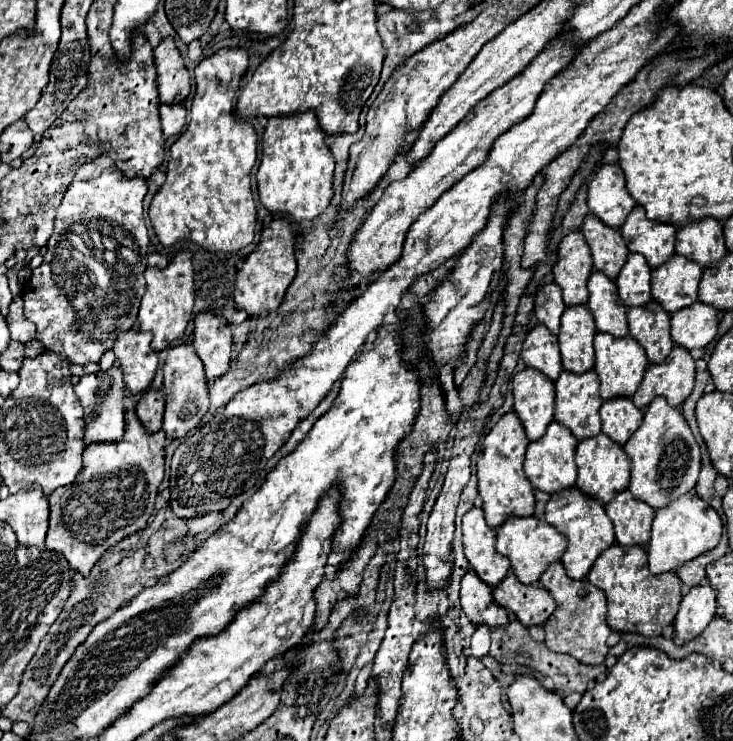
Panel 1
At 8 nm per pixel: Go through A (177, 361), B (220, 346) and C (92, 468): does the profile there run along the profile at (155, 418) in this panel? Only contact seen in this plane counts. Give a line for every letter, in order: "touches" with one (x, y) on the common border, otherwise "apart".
A: touches (164, 408)
B: apart
C: touches (142, 423)

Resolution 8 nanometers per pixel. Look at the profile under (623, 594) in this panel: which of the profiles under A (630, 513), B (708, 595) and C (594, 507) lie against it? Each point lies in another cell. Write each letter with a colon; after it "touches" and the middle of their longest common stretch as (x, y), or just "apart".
A: touches (630, 545)
B: touches (677, 610)
C: touches (597, 558)

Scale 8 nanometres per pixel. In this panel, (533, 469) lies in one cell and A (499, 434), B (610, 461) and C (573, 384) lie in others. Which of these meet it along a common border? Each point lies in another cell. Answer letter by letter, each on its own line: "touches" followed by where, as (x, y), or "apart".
A: touches (524, 471)
B: touches (576, 464)
C: touches (567, 429)

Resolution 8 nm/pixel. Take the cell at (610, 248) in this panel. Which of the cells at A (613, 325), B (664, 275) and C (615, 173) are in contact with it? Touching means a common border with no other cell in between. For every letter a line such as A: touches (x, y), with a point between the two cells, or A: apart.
A: touches (604, 274)
B: apart
C: touches (603, 222)

